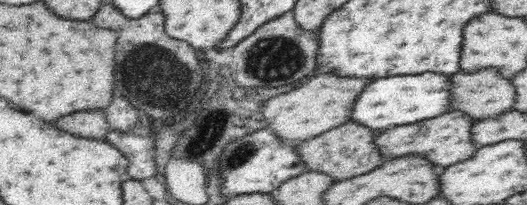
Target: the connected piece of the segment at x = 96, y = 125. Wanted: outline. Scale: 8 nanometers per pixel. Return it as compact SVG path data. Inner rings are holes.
M83 111L83 113L73 113L67 117L61 117L55 123L59 129L79 135L79 137L95 137L97 140L104 139L112 129L103 111Z

